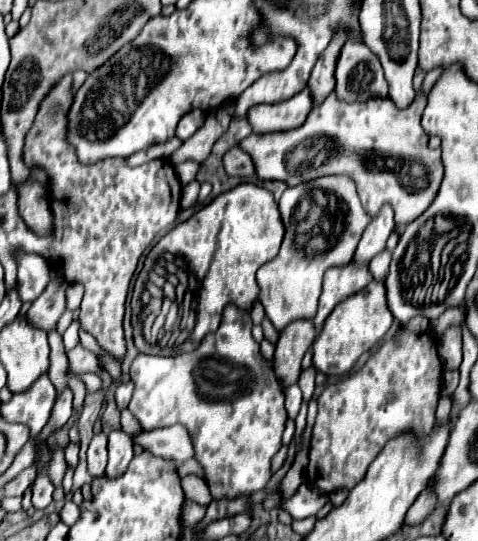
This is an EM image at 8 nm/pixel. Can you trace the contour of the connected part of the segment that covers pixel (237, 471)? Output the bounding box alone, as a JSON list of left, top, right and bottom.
[129,306,287,498]

